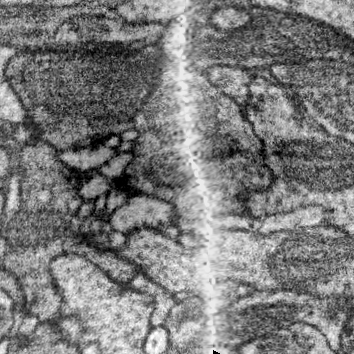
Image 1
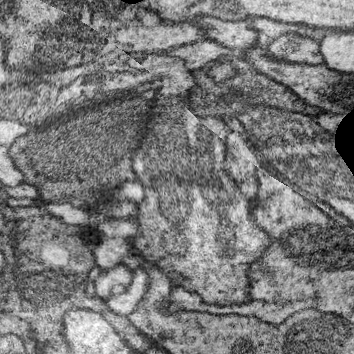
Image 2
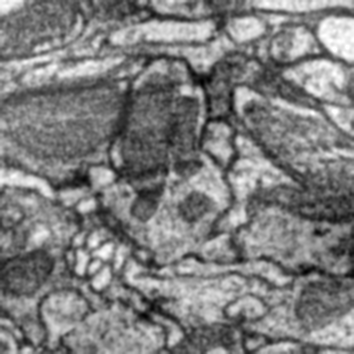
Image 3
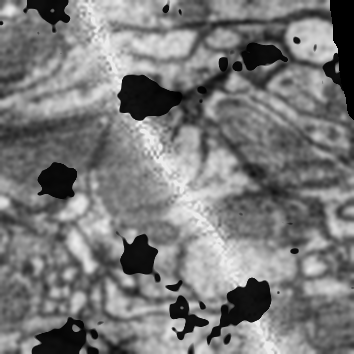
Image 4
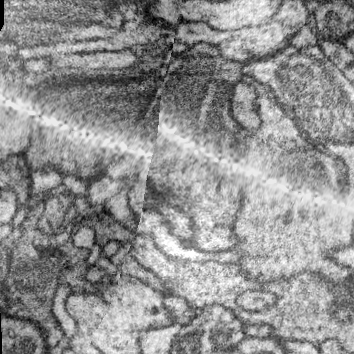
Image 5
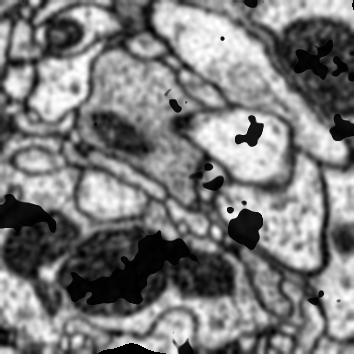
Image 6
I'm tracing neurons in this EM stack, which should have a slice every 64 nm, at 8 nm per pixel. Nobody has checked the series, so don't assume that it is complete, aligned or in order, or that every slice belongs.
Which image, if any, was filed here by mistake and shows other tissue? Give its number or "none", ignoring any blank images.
6

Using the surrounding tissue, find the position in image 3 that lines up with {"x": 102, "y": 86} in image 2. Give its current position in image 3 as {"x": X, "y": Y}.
{"x": 77, "y": 70}

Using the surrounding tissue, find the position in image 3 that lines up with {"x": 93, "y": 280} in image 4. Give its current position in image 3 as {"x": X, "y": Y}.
{"x": 108, "y": 254}

